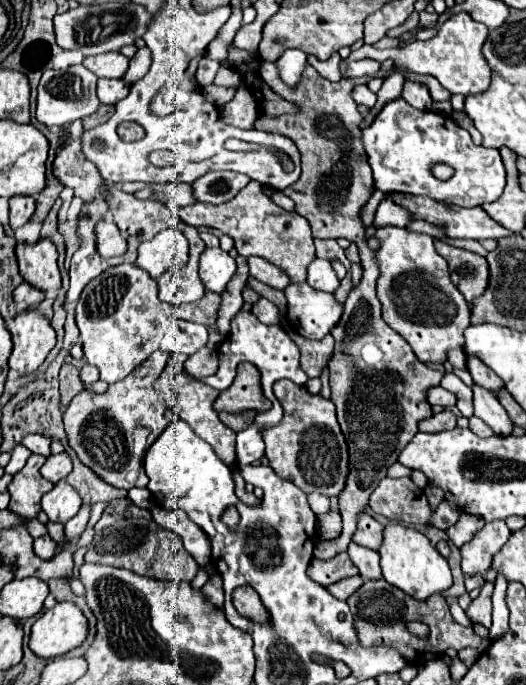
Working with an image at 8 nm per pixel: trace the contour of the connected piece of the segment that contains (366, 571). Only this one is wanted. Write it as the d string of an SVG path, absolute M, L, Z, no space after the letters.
M350 544L348 546L348 554L350 554L352 562L356 564L356 568L358 568L362 578L368 578L368 580L382 578L378 552L374 552L370 548L364 548L364 546L358 546L358 544Z

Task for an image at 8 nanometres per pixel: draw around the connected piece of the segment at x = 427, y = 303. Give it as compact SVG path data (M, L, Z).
M384 226L376 230L376 240L380 242L376 250L380 268L376 290L384 320L412 346L422 362L446 362L448 350L464 344L462 332L470 326L470 308L452 284L446 260L434 250L434 238L398 226Z

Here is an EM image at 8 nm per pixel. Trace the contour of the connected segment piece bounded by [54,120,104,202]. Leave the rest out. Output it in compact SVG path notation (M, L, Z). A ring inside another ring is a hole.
M76 120L68 126L68 142L58 148L58 156L54 160L54 174L64 186L74 188L74 194L78 198L88 202L94 200L94 194L102 194L100 184L104 184L104 180L100 172L96 172L92 162L84 160L80 152L82 132L82 120Z

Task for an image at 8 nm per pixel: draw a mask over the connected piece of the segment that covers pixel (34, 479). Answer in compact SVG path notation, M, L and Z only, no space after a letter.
M32 454L32 456L28 458L26 466L24 466L18 474L14 474L14 478L12 478L10 486L8 486L8 492L10 492L10 506L8 506L8 508L10 508L12 512L20 514L22 518L36 518L36 514L40 512L40 498L54 488L54 484L48 482L48 480L40 474L40 468L42 468L44 462L46 462L46 456Z

